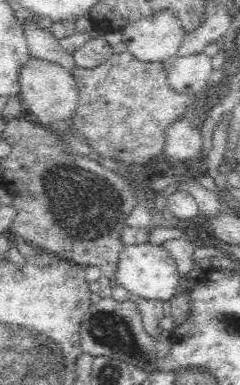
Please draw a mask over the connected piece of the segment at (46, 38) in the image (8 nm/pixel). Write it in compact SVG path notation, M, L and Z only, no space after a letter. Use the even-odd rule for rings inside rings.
M27 20L22 24L23 32L32 56L45 59L52 63L59 63L66 71L74 71L75 61L73 54L64 51L52 32L46 28L40 28L38 24Z

